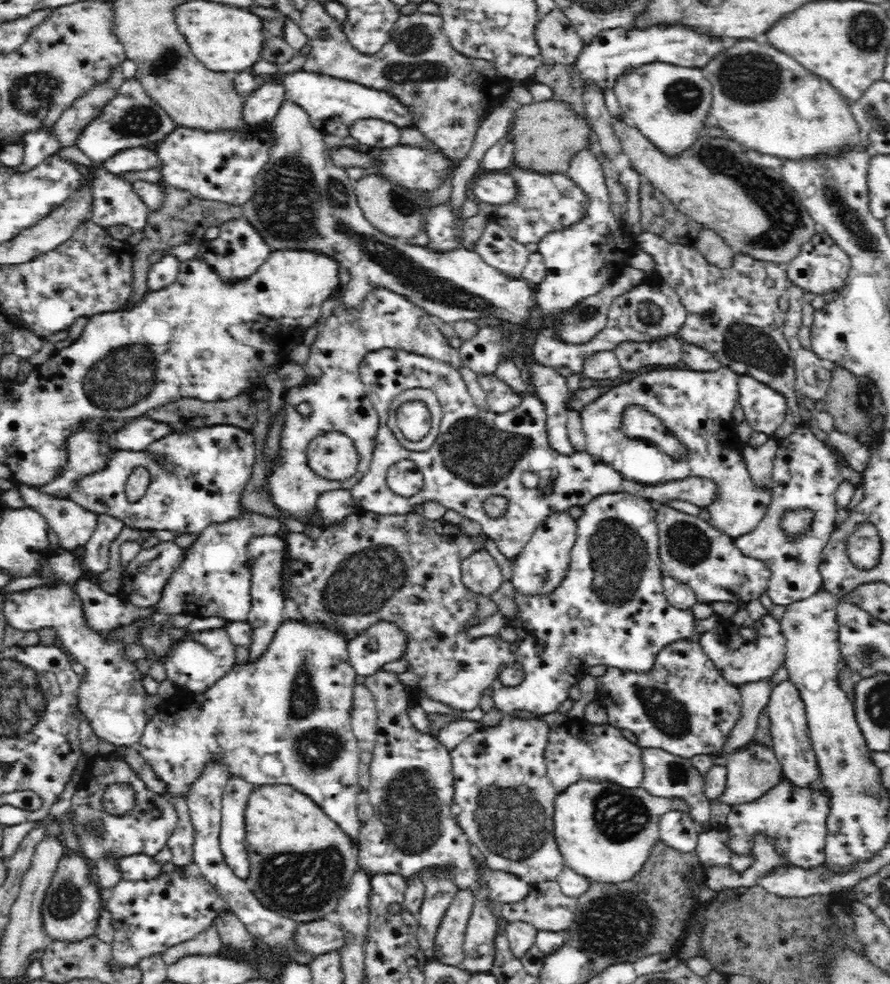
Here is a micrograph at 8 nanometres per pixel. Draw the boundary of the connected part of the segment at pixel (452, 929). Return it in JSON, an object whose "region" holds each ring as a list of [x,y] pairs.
{"region":[[[460,889],[453,896],[437,931],[435,947],[439,962],[459,967],[464,961],[466,924],[473,904],[474,897],[470,889]]]}

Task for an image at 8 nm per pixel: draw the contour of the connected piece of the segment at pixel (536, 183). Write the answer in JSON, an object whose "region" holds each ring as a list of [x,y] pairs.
{"region":[[[515,165],[507,172],[516,179],[520,196],[512,204],[494,206],[490,219],[506,227],[506,231],[517,242],[524,245],[539,244],[548,233],[564,230],[583,217],[586,208],[585,196],[564,174],[538,174],[531,170],[520,170]]]}

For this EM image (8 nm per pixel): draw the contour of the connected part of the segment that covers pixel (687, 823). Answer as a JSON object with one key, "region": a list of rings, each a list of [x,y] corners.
{"region":[[[669,810],[659,822],[659,840],[683,853],[695,852],[699,838],[699,827],[681,810]]]}

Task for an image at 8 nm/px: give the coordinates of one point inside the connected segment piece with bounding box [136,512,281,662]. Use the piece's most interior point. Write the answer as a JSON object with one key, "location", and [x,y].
{"location":[212,578]}

